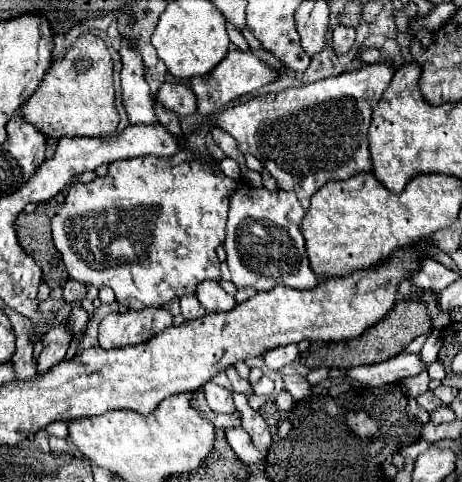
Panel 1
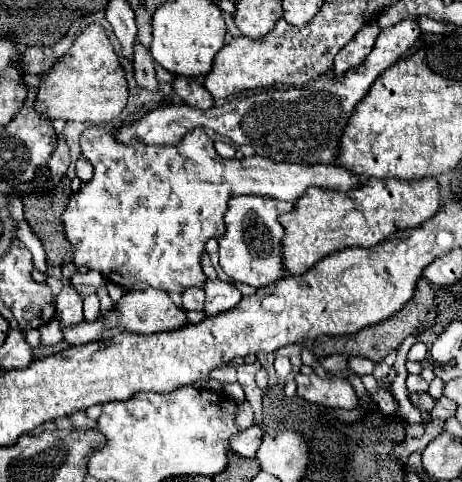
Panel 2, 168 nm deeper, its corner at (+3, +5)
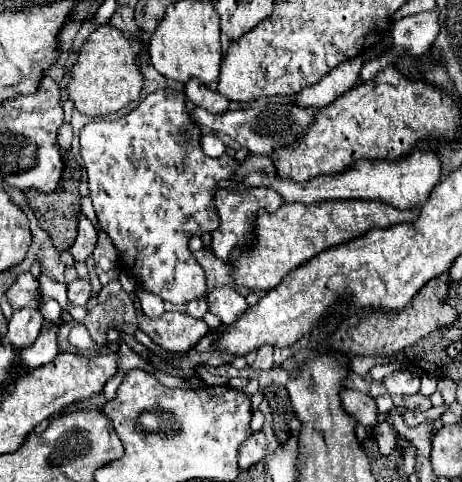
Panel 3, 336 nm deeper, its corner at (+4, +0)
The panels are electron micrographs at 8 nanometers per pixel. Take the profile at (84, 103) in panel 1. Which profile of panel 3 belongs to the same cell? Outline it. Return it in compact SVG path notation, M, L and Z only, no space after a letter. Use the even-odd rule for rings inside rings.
M110 23L92 31L82 45L80 59L72 69L72 81L68 85L68 95L74 107L90 117L104 117L136 101L144 85L144 77L140 71L142 47L144 45L140 35L122 33Z

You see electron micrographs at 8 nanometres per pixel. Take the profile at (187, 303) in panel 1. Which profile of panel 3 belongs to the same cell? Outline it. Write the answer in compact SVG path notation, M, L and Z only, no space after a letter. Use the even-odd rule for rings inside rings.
M192 299L186 307L188 307L188 315L192 317L204 317L204 313L208 311L206 299Z

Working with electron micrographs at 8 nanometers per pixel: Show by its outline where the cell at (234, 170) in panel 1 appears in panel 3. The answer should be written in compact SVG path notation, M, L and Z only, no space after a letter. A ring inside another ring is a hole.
M202 135L200 137L200 147L208 157L220 157L226 151L226 145L216 135Z

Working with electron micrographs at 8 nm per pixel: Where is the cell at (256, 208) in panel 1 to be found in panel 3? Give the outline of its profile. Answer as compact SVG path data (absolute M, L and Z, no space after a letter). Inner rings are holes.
M248 187L242 191L232 189L220 189L216 193L216 209L220 213L220 225L216 231L212 231L212 251L218 259L228 263L230 251L236 245L250 245L252 241L252 221L256 219L256 211L266 207L266 193L274 193L268 187Z

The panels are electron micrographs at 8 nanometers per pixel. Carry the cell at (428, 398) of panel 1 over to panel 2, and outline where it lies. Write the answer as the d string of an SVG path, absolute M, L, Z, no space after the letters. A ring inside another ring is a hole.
M417 374L417 376L407 376L407 390L409 394L419 394L419 392L427 392L429 390L429 384Z

